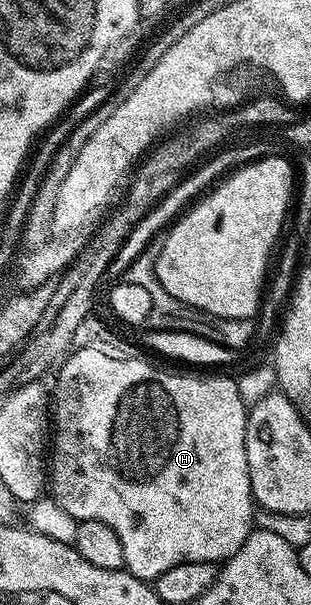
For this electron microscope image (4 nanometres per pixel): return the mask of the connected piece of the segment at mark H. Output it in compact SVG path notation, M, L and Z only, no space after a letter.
M73 349L60 362L59 368L56 370L57 382L51 385L51 468L47 473L47 481L51 486L51 497L57 501L58 507L74 517L77 522L85 520L98 520L105 523L107 527L111 527L115 531L115 535L119 537L119 541L123 547L123 559L125 560L124 568L129 570L131 575L135 575L140 581L154 582L159 575L163 575L163 571L171 571L171 567L179 567L179 563L203 563L211 561L214 563L224 563L229 560L231 555L235 555L235 551L239 551L239 547L243 547L243 543L247 539L247 535L252 533L254 526L255 502L253 492L251 491L251 479L247 471L247 451L245 450L245 418L247 416L247 403L242 400L239 395L239 387L236 380L229 377L184 377L181 373L168 373L165 369L156 369L153 365L148 365L145 361L140 361L140 356L132 357L113 356L105 354L103 351L95 349Z

